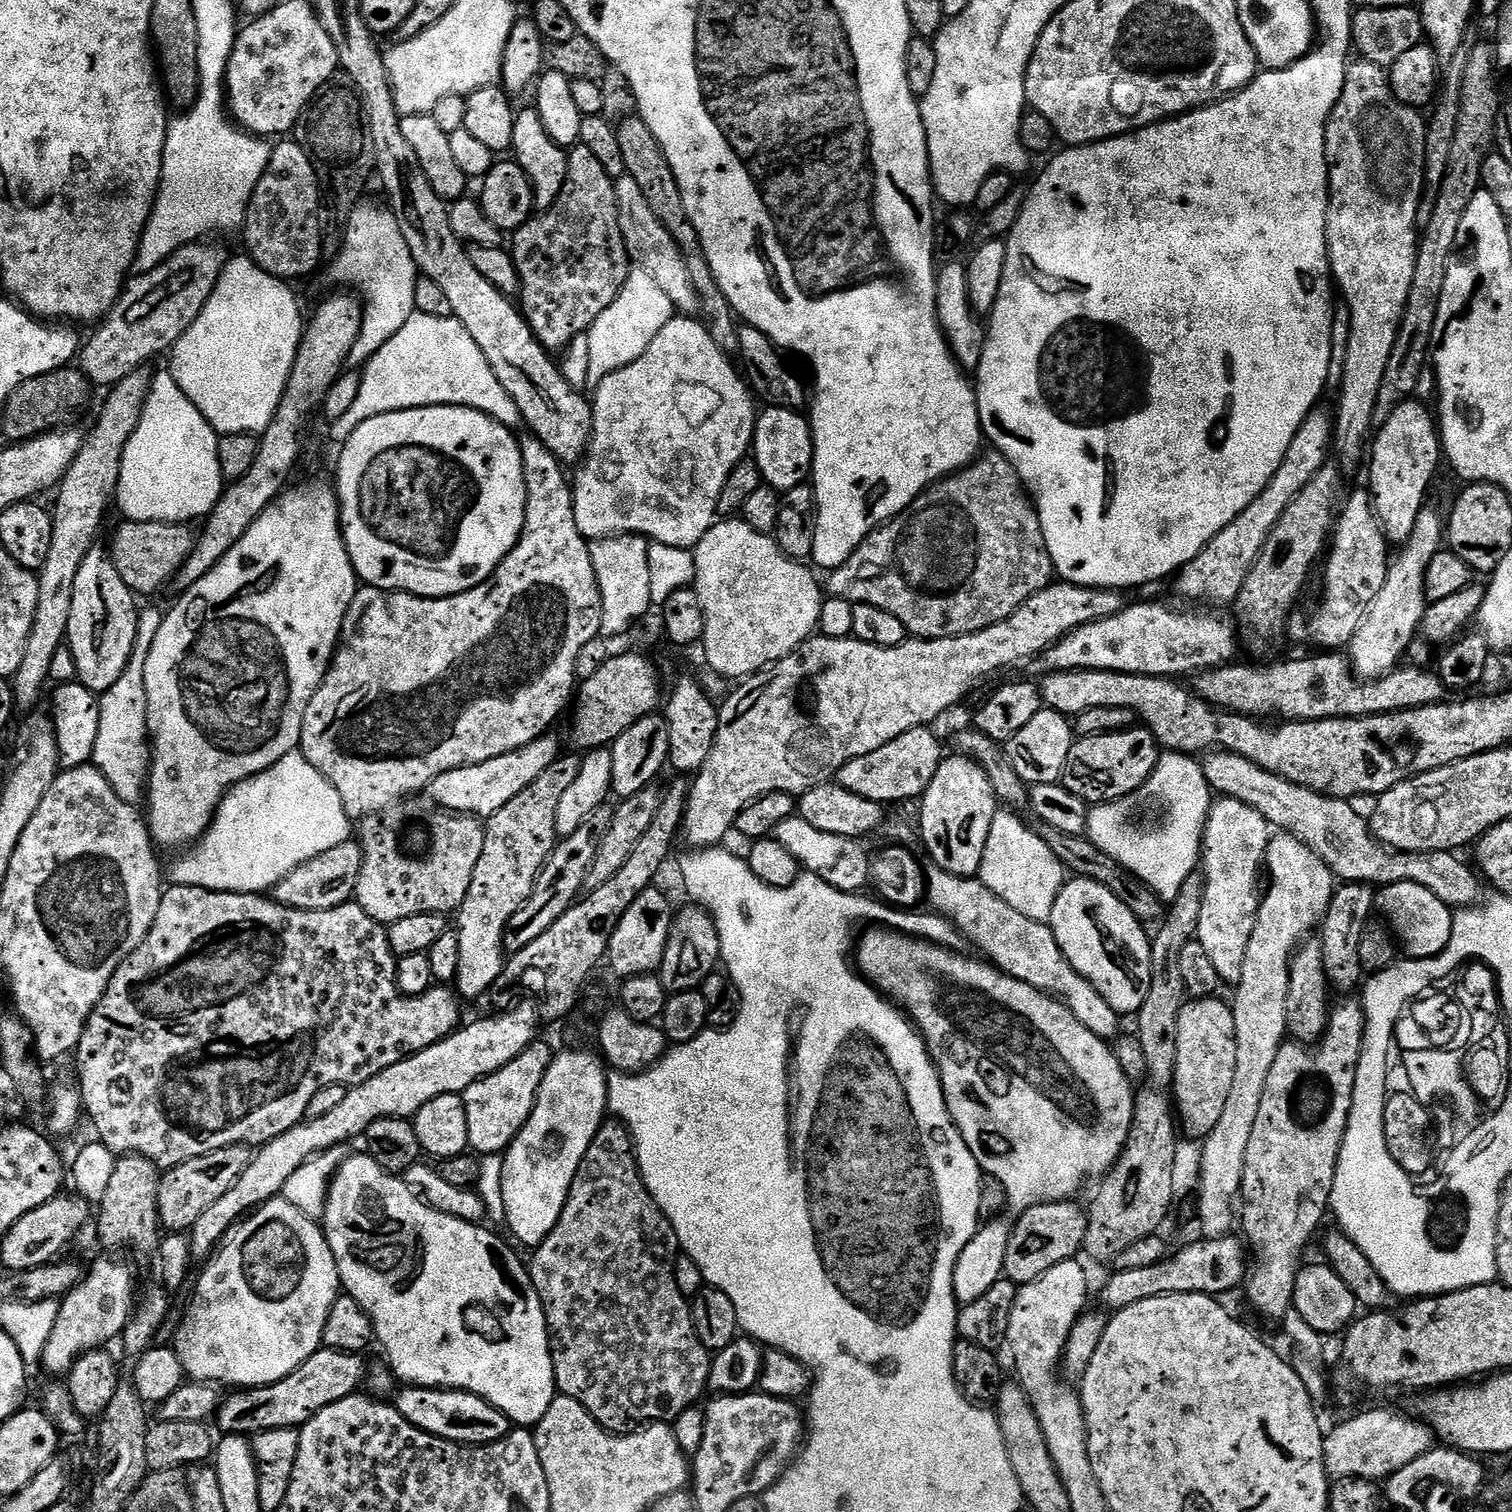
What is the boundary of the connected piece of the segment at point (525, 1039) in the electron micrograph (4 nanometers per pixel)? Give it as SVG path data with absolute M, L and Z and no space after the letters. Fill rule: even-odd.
M528 1004L467 1024L434 1042L434 1046L426 1046L426 1050L402 1062L394 1062L394 1066L386 1066L386 1070L374 1074L374 1078L347 1089L342 1102L328 1114L301 1120L298 1128L304 1131L303 1155L318 1156L336 1144L347 1144L363 1137L368 1127L382 1118L415 1117L416 1112L434 1098L460 1096L474 1082L494 1074L494 1070L502 1070L506 1062L514 1062L538 1036L536 1012Z

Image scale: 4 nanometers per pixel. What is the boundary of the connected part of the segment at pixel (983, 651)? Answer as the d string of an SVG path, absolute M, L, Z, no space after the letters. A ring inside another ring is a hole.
M1053 582L1048 585L1048 587L1043 588L1041 592L1038 594L1034 594L1034 598L1030 598L1023 604L1022 606L1018 606L1018 610L1014 610L1014 614L1010 614L1010 618L1006 618L1002 622L998 622L994 626L990 626L986 630L978 630L974 634L966 634L965 636L955 636L954 638L942 638L941 640L922 640L919 638L908 638L905 639L904 643L899 644L898 646L894 646L893 648L880 648L876 644L867 644L866 642L862 642L861 640L855 638L849 638L846 640L839 640L838 638L830 638L829 636L821 636L819 634L813 635L811 638L804 641L800 647L794 649L790 653L789 656L783 656L782 659L773 667L771 670L765 670L757 675L749 676L747 679L743 681L744 684L741 686L737 692L732 692L728 696L728 701L723 705L722 703L719 705L719 716L717 718L717 734L714 738L713 748L710 750L709 757L706 758L705 764L701 766L700 770L695 773L694 779L696 781L693 784L690 784L688 788L688 808L684 812L684 823L682 825L682 836L688 839L689 849L692 850L703 850L705 848L714 848L717 847L721 843L720 839L723 838L727 832L731 833L733 831L736 819L738 818L738 814L744 809L747 804L750 802L754 802L758 798L762 798L766 794L770 794L771 792L790 792L793 794L803 794L807 792L808 789L815 787L817 784L827 784L829 781L835 777L835 774L838 770L842 770L842 766L846 766L846 762L850 762L850 758L862 758L862 754L870 754L870 750L878 750L878 746L886 746L886 742L894 742L894 738L898 738L898 734L906 734L906 730L914 730L915 728L923 728L925 726L935 725L935 720L939 718L940 715L943 714L947 708L952 708L956 703L959 702L960 699L963 698L964 695L967 694L968 691L971 690L975 684L980 684L983 682L987 676L992 676L995 672L1000 672L1003 668L1012 668L1015 664L1020 664L1023 660L1031 661L1033 658L1040 655L1041 652L1047 650L1049 646L1052 644L1056 644L1059 640L1065 636L1066 634L1070 634L1074 629L1078 626L1086 626L1090 622L1098 622L1102 618L1110 618L1114 614L1118 614L1120 609L1125 607L1126 600L1123 600L1121 593L1117 591L1115 588L1082 588L1074 584L1070 584L1067 582Z

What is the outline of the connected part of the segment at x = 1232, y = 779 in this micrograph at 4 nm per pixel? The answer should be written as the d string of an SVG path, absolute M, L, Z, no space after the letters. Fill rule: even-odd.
M1213 750L1203 757L1202 767L1206 782L1217 797L1246 802L1246 806L1258 810L1273 829L1298 838L1298 842L1314 850L1333 877L1341 881L1373 886L1414 882L1426 886L1434 898L1453 910L1473 907L1481 899L1479 875L1471 865L1464 865L1455 851L1398 852L1387 848L1373 836L1369 821L1365 817L1363 820L1347 799L1292 784L1233 752Z

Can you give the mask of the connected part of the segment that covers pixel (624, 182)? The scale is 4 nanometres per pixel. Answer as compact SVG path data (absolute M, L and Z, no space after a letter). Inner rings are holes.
M627 174L617 177L616 201L618 202L619 226L622 229L629 261L651 274L654 282L657 282L658 286L665 291L672 306L679 313L693 315L698 312L699 300L689 282L689 274L685 270L684 257L680 248L670 237L666 228L658 222L654 212L650 210L649 203L646 202L634 178L630 178Z

